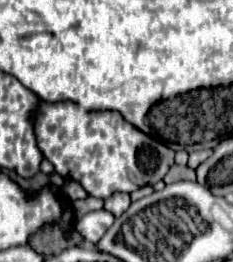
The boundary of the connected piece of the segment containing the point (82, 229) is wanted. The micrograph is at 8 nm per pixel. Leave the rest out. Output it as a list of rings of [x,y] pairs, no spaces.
[[[92,211],[86,213],[82,219],[76,221],[76,231],[92,243],[98,243],[98,239],[102,239],[102,235],[112,227],[114,223],[114,215],[108,211]]]

